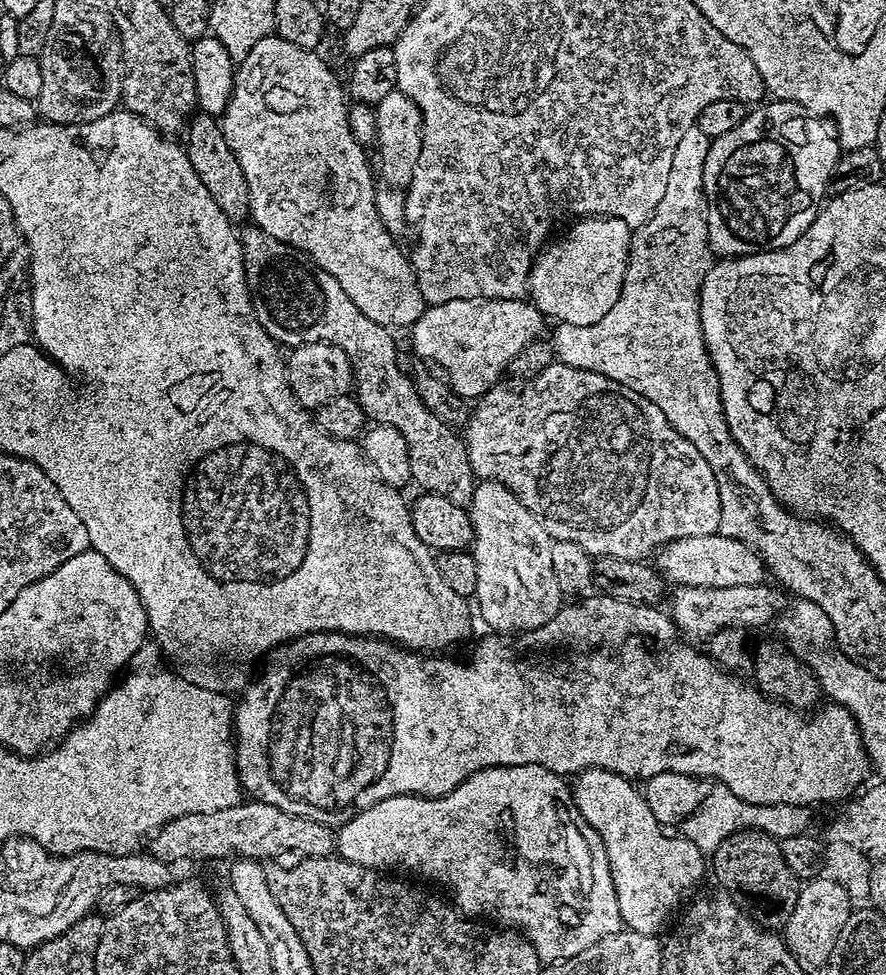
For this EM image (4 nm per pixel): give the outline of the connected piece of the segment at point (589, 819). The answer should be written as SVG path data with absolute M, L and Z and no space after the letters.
M590 768L579 773L571 787L576 791L577 810L583 823L586 826L588 824L598 834L600 846L607 856L621 923L629 931L643 936L657 935L658 930L672 914L676 910L678 912L693 895L691 892L694 886L699 882L703 872L706 872L705 855L683 836L666 836L663 833L663 825L657 822L653 811L650 810L647 797L641 791L639 793L627 777L608 772L605 768Z

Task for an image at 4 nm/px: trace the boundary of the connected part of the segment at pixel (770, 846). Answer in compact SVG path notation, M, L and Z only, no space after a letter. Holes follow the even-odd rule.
M735 832L730 834L710 854L710 872L716 875L723 891L731 896L745 912L756 922L768 930L783 930L790 922L790 914L794 914L798 881L790 874L790 866L782 858L780 841L773 836L761 832ZM743 872L764 872L764 888L755 888L748 884Z

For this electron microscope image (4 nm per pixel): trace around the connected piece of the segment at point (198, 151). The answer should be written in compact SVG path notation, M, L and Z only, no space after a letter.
M198 112L195 113L186 128L188 144L185 145L185 152L194 166L195 173L202 178L203 185L209 191L219 209L226 214L229 221L239 224L243 219L249 217L249 187L246 183L246 176L242 173L241 163L230 149L221 123L210 115Z

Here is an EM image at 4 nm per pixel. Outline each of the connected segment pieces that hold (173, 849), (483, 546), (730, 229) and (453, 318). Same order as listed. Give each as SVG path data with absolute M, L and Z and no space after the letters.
M254 799L226 810L182 814L155 829L152 838L150 855L169 866L175 865L175 860L208 860L211 856L231 857L233 854L246 860L268 862L284 850L294 850L304 858L328 858L334 852L334 832L329 825L286 814L286 810L278 810L278 806Z
M497 480L479 481L474 490L472 503L468 505L468 516L472 519L472 561L476 575L474 604L480 607L480 616L496 634L519 634L532 632L538 626L550 622L562 607L562 593L558 578L554 578L554 561L550 559L553 538L544 529L539 516L530 514L522 502L505 484Z
M772 98L759 106L753 107L735 130L729 130L727 134L717 136L709 143L706 162L702 170L702 182L704 183L704 203L708 217L708 243L711 244L713 253L717 257L753 256L759 252L773 252L779 248L785 248L794 242L798 242L800 235L812 225L817 212L822 207L822 201L825 199L824 191L827 190L828 183L832 180L832 175L837 175L838 165L842 160L842 149L839 139L829 129L828 133L823 126L825 127L817 117L801 110L797 104L792 104L789 100Z
M458 298L425 307L410 335L417 354L441 368L439 371L457 396L479 398L499 381L496 379L500 375L507 373L508 364L519 352L541 339L544 324L544 315L524 298Z

